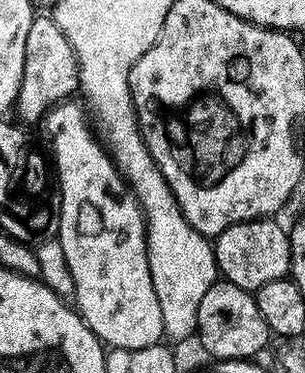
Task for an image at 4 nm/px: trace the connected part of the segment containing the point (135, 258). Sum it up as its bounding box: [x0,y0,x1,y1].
[43,103,165,347]

